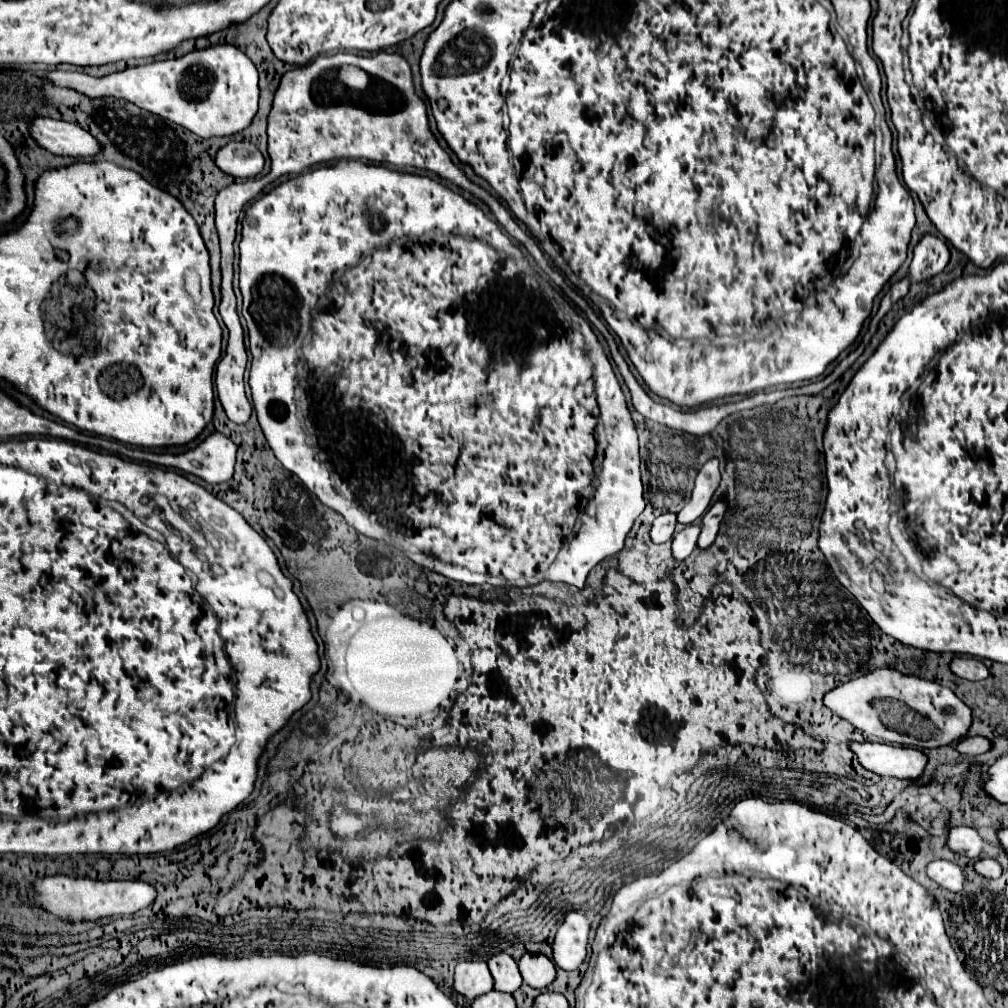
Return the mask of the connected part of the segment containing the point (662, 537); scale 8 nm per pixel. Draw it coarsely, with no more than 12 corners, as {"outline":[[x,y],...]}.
{"outline":[[673,512],[655,518],[651,540],[663,544],[671,540],[677,524]]}

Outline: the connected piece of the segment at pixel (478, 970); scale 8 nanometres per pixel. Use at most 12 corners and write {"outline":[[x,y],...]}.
{"outline":[[465,960],[455,968],[453,988],[475,1000],[493,990],[485,960]]}

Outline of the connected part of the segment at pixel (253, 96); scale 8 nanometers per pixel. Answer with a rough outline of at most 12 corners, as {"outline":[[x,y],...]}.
{"outline":[[233,44],[103,78],[43,76],[115,96],[201,138],[245,130],[259,72]]}

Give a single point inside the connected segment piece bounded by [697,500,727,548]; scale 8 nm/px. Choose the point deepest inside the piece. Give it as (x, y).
(711, 521)

